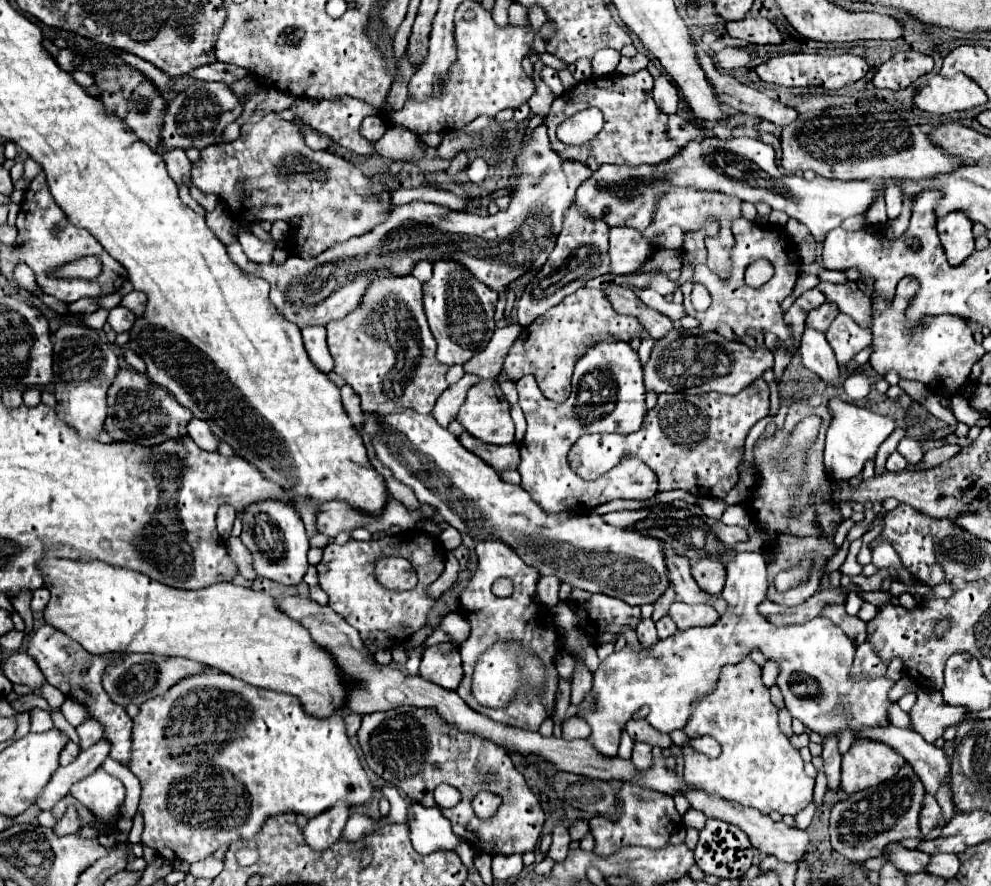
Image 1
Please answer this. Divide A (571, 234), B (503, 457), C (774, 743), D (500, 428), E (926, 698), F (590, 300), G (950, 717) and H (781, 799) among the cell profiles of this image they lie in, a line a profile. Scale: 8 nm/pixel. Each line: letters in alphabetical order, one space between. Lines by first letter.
A
B
C H
D
E G
F

